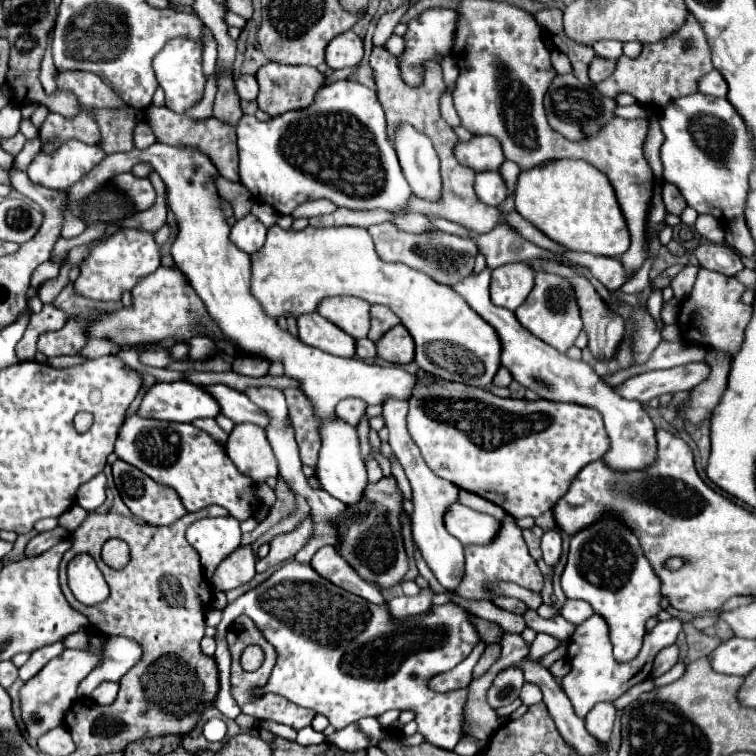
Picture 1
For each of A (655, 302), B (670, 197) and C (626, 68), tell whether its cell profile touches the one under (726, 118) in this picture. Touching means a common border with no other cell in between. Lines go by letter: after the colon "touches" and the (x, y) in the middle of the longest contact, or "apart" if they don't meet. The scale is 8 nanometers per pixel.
A: apart
B: touches (678, 190)
C: touches (675, 99)

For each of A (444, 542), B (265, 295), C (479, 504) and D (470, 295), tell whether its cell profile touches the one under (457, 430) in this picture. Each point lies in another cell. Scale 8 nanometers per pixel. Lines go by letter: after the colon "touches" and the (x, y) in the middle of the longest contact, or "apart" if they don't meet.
A: touches (421, 452)
B: touches (463, 383)
C: touches (485, 499)
D: touches (589, 407)

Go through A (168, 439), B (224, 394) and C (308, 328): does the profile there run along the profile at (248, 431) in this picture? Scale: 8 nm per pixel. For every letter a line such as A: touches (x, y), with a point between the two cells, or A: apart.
A: touches (239, 469)
B: touches (251, 423)
C: apart

